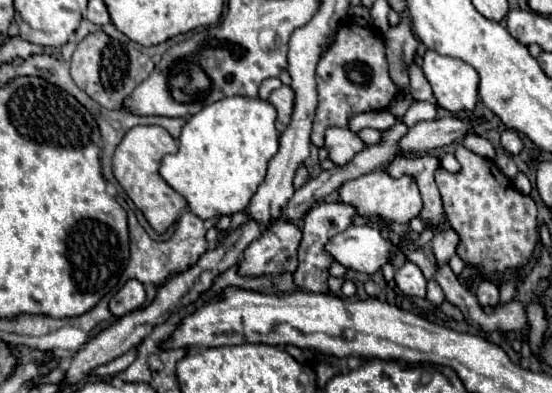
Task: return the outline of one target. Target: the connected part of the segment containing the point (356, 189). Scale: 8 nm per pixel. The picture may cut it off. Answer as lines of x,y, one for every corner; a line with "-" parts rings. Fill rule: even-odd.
378,169
358,179
346,181
340,187
340,199
348,205
354,205
360,215
370,217
372,221
382,219
382,221
394,221
394,223
410,223
422,211
422,197
416,181
408,175
394,179
392,175
388,175
386,169

